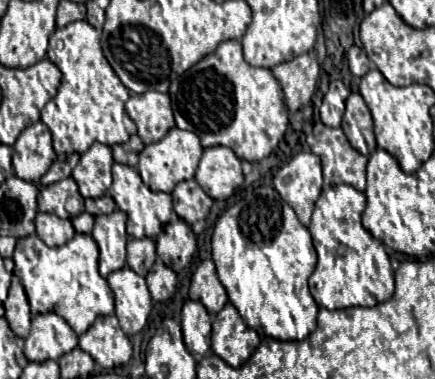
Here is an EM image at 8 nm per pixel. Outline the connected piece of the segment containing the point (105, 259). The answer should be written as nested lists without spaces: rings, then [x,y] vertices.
[[[114,210],[112,214],[96,216],[96,224],[92,230],[92,238],[100,248],[100,274],[106,278],[110,272],[116,272],[126,266],[126,214],[122,210]]]

